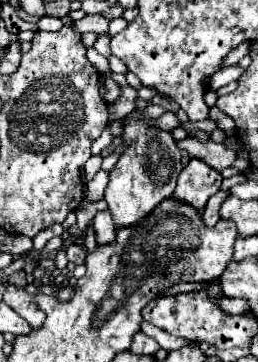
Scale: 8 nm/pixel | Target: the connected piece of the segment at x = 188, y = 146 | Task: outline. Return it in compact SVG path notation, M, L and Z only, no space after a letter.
M187 137L187 139L177 141L177 147L181 151L187 151L191 159L205 161L215 171L231 167L233 161L235 161L235 151L233 149L229 149L229 147L221 145L221 143L213 143L213 141L201 143L201 141L195 141L195 139Z

